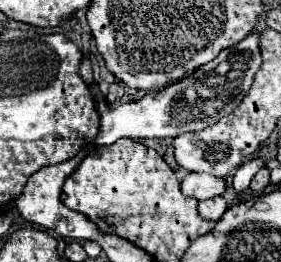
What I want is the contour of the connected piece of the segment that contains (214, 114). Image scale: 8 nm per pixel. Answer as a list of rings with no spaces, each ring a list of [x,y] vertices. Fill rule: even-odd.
[[[252,32],[236,46],[222,50],[212,62],[200,66],[196,72],[192,72],[192,76],[186,76],[180,82],[174,82],[172,86],[164,86],[162,90],[148,92],[140,100],[122,104],[112,110],[106,104],[96,82],[92,82],[92,68],[90,68],[88,54],[84,54],[84,58],[86,62],[82,62],[80,74],[88,82],[100,112],[100,132],[94,142],[98,146],[110,146],[118,138],[176,138],[184,132],[204,130],[216,124],[220,118],[228,116],[242,102],[242,98],[252,86],[254,74],[262,66],[260,34]]]

